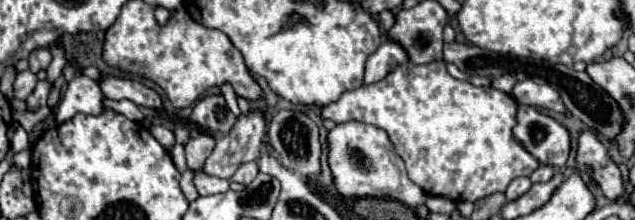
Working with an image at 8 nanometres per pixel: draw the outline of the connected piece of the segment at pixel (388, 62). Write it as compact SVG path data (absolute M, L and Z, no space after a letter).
M394 39L382 41L382 45L366 61L364 83L376 83L378 79L384 79L394 67L406 61L408 61L406 49L398 41Z

